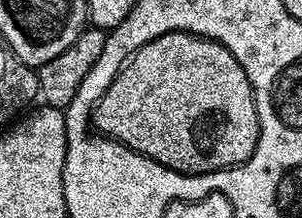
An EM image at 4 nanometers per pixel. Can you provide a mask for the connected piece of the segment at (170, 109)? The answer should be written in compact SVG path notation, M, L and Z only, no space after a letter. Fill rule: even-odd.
M168 33L135 51L135 55L115 75L111 87L99 99L99 103L93 107L91 125L98 134L112 137L121 145L134 149L137 153L143 153L152 161L158 161L163 167L174 169L177 173L214 173L220 169L231 169L247 161L255 151L257 140L261 134L261 124L257 118L257 104L253 98L253 88L247 79L247 71L239 67L239 59L227 51L225 45L220 45L217 40L210 40L208 37L195 37L191 33Z

